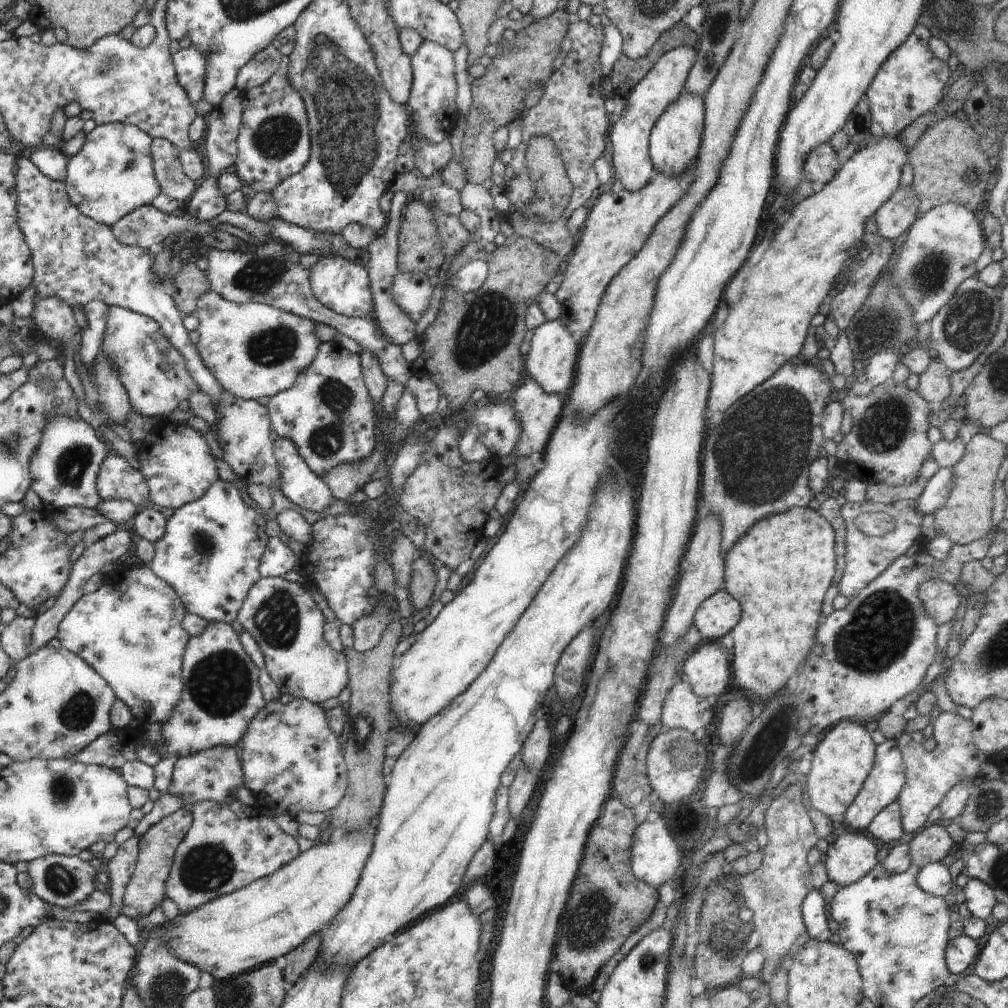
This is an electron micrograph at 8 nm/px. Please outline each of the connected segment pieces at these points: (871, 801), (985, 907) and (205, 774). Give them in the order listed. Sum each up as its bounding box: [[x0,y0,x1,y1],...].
[[844,738,905,830],[963,879,997,921],[167,746,243,806]]

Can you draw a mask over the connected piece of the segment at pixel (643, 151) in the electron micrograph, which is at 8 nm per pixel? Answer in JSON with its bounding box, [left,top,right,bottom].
[610,46,697,192]

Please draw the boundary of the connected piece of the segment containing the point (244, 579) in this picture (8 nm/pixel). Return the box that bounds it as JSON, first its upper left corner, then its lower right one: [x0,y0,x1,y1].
[148,480,268,624]

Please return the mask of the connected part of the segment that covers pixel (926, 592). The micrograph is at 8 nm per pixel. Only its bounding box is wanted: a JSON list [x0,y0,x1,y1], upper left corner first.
[918,577,963,625]

